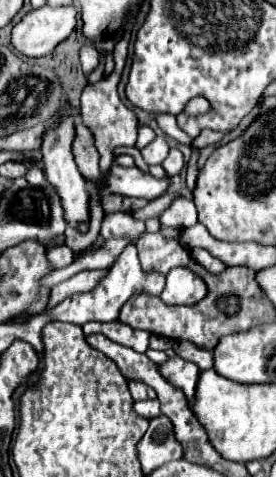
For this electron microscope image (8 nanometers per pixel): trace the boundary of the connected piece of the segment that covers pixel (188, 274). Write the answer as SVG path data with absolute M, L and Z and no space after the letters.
M185 267L171 269L167 273L167 285L161 293L161 299L169 305L195 305L207 293L207 285L197 273Z

